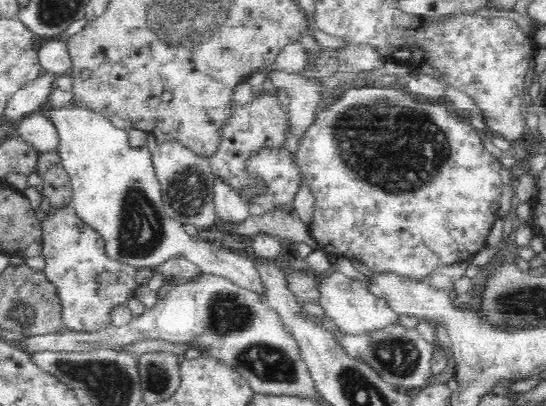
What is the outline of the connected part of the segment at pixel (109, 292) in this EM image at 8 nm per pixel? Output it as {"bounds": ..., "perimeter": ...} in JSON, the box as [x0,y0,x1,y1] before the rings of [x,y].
{"bounds":[40,203,139,334],"perimeter":[[[65,203],[61,207],[52,206],[41,222],[40,231],[41,256],[44,260],[42,273],[54,286],[56,297],[61,300],[62,332],[91,334],[107,328],[111,325],[113,308],[123,306],[139,288],[137,284],[139,269],[129,263],[109,257],[103,235],[79,218],[72,203]]]}

